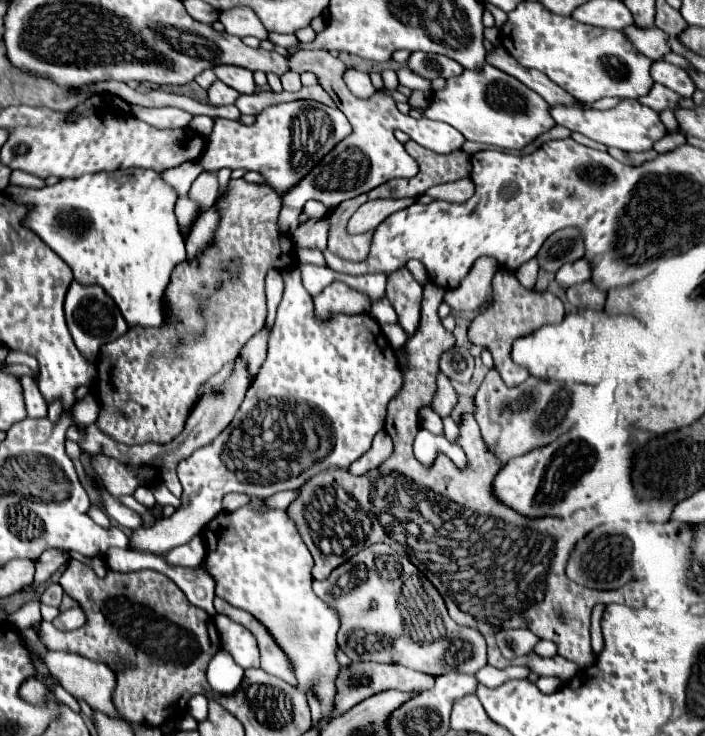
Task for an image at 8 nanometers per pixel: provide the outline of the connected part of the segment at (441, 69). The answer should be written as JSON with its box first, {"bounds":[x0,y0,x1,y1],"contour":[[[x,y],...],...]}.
{"bounds":[407,51,463,81],"contour":[[[421,51],[411,53],[411,57],[407,61],[407,67],[413,73],[417,73],[423,79],[429,79],[429,81],[433,81],[437,77],[445,77],[447,79],[447,77],[455,77],[455,75],[463,73],[463,67],[457,61],[453,61],[449,57],[443,57],[443,55],[421,53]]]}

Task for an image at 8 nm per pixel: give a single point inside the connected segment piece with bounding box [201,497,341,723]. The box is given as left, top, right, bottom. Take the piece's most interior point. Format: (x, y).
(259, 563)

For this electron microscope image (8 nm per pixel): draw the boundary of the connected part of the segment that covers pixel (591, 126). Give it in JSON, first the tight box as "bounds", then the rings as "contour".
{"bounds":[551,99,667,151],"contour":[[[623,99],[617,107],[605,109],[605,111],[557,105],[557,107],[551,107],[551,115],[559,125],[563,125],[571,131],[579,131],[579,133],[583,133],[583,135],[591,137],[593,141],[599,141],[607,147],[617,147],[623,151],[647,151],[659,139],[663,139],[667,133],[665,125],[659,119],[659,113],[637,103],[635,99]]]}

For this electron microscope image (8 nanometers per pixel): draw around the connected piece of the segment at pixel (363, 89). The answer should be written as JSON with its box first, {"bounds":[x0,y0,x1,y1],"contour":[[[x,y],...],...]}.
{"bounds":[343,69,375,99],"contour":[[[345,69],[343,73],[343,81],[345,85],[351,89],[351,93],[359,99],[367,99],[375,93],[375,87],[371,85],[371,79],[367,73],[361,73],[357,69]]]}

